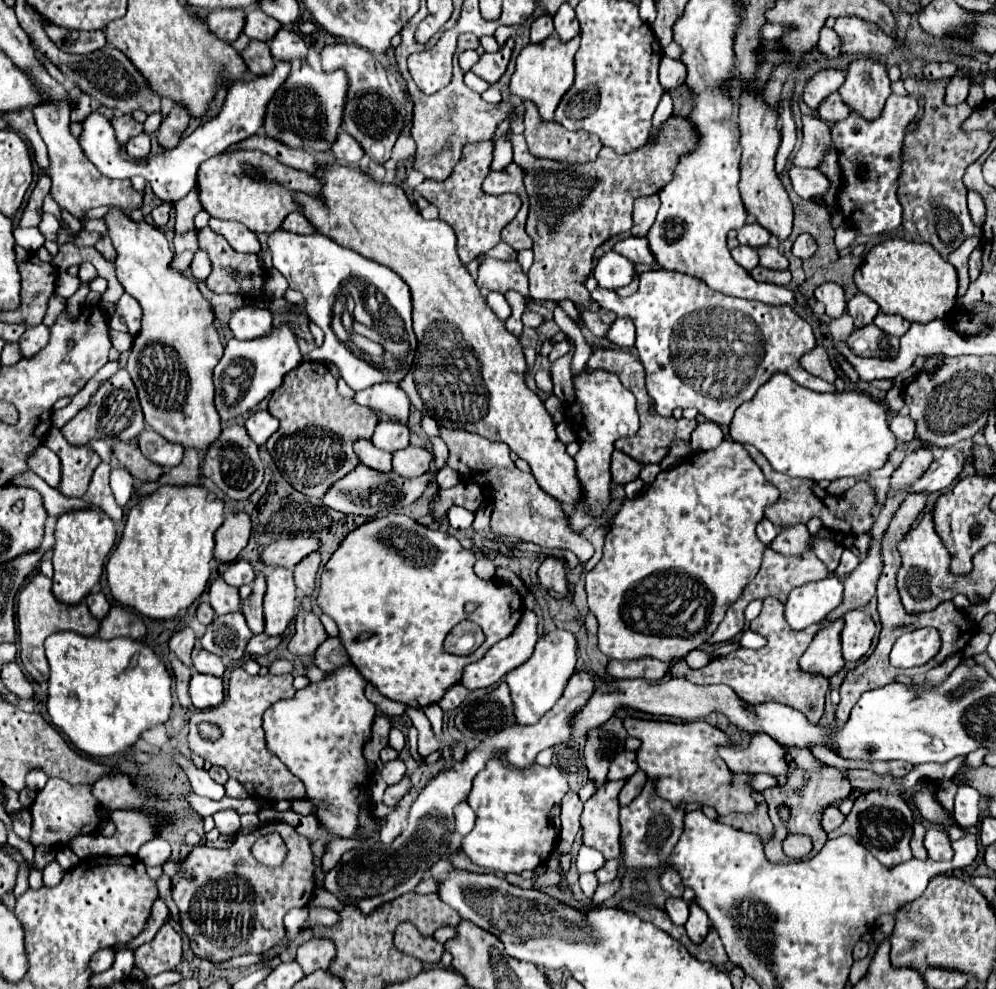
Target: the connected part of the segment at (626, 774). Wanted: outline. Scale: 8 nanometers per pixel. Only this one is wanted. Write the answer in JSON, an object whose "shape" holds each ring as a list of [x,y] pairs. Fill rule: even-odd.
{"shape":[[[622,750],[610,760],[610,780],[620,780],[620,778],[630,778],[634,774],[634,756],[636,752],[632,750]]]}

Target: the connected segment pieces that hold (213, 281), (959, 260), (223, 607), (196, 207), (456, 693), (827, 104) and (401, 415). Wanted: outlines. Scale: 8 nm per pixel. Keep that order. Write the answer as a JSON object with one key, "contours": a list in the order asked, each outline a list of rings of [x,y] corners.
{"contours":[[[[208,226],[204,230],[200,230],[200,244],[204,246],[204,250],[208,252],[210,260],[212,260],[212,274],[208,276],[206,284],[212,292],[242,292],[246,296],[260,296],[262,294],[262,286],[264,286],[264,276],[266,272],[260,268],[260,262],[254,254],[240,254],[236,252],[226,238],[222,238],[220,234],[212,232]]],[[[970,236],[970,238],[966,238],[966,240],[948,256],[950,264],[954,264],[954,268],[956,268],[956,272],[958,272],[958,280],[960,280],[960,284],[958,284],[958,296],[964,296],[964,294],[966,294],[966,288],[968,288],[968,256],[970,256],[978,246],[980,246],[980,238]]],[[[222,578],[212,580],[210,588],[208,588],[208,596],[210,596],[210,606],[214,608],[216,614],[230,614],[236,612],[240,606],[240,596],[238,590],[228,586]]],[[[194,188],[188,196],[178,200],[174,204],[174,208],[176,208],[176,232],[186,232],[186,230],[194,228],[192,218],[202,210],[200,200],[198,200],[198,190]]],[[[456,684],[456,688],[450,688],[450,690],[446,692],[444,700],[440,700],[442,710],[454,710],[454,708],[458,708],[458,706],[466,700],[468,692],[470,692],[470,690],[464,688],[462,684]]],[[[832,92],[828,96],[828,100],[820,102],[820,106],[818,106],[820,118],[826,120],[828,124],[834,124],[836,120],[842,120],[844,116],[848,116],[848,112],[850,112],[850,108],[844,104],[844,100],[838,92]]],[[[392,382],[374,384],[370,388],[356,392],[354,401],[359,405],[372,408],[376,412],[382,412],[402,424],[408,422],[411,403],[398,384]]]]}

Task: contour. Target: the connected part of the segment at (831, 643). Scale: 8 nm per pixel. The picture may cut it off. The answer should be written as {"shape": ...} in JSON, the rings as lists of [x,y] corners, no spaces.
{"shape":[[[844,618],[834,620],[816,632],[808,650],[804,652],[800,666],[806,672],[824,672],[824,676],[832,676],[844,666],[842,648],[840,648],[840,632],[844,628]]]}

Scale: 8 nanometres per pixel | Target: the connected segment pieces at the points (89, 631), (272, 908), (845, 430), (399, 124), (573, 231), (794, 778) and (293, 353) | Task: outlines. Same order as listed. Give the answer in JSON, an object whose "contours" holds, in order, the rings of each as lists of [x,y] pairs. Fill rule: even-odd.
{"contours":[[[[36,574],[28,582],[28,586],[18,594],[16,616],[18,616],[20,658],[22,658],[24,668],[32,676],[32,680],[38,682],[38,684],[46,682],[46,678],[48,678],[48,662],[46,662],[46,654],[44,654],[44,640],[50,634],[62,632],[62,630],[74,630],[78,634],[94,636],[98,632],[98,628],[100,628],[100,622],[90,614],[90,610],[88,610],[88,606],[84,602],[68,606],[68,604],[56,600],[54,594],[52,594],[52,580],[46,578],[44,574]]],[[[284,824],[284,844],[288,848],[286,860],[278,868],[268,868],[252,856],[252,844],[258,840],[260,830],[238,834],[228,850],[216,850],[208,846],[196,846],[184,862],[184,868],[190,872],[190,878],[182,878],[172,890],[172,898],[180,912],[180,926],[190,938],[190,948],[194,956],[210,962],[226,962],[242,954],[262,954],[276,946],[284,936],[284,916],[292,908],[306,906],[314,894],[314,864],[310,840],[298,834],[290,824]],[[236,860],[244,860],[242,868],[236,868]]],[[[776,374],[764,388],[756,392],[756,396],[750,402],[744,402],[730,424],[730,436],[732,440],[740,444],[752,444],[756,446],[766,460],[772,464],[776,472],[788,474],[788,476],[800,476],[810,478],[814,482],[820,480],[838,480],[838,478],[858,478],[866,472],[878,470],[886,464],[890,452],[896,448],[896,438],[888,428],[886,422],[886,406],[872,400],[866,394],[860,392],[826,392],[816,394],[800,384],[796,384],[790,376]]],[[[336,42],[322,48],[322,68],[326,72],[332,72],[336,68],[344,68],[350,82],[348,92],[348,104],[344,110],[344,130],[354,136],[364,152],[378,164],[384,164],[390,158],[392,146],[404,128],[404,118],[400,116],[400,104],[394,98],[394,92],[388,84],[384,66],[372,56],[372,52],[348,44],[348,42]]],[[[670,118],[666,124],[660,126],[658,132],[658,144],[646,144],[640,148],[640,152],[634,152],[632,156],[616,156],[612,148],[602,148],[592,162],[574,162],[568,164],[564,160],[548,160],[548,158],[536,158],[528,152],[524,136],[512,136],[514,146],[514,162],[520,166],[524,174],[524,186],[530,200],[530,212],[526,220],[526,232],[532,238],[534,246],[534,264],[528,270],[530,278],[530,292],[528,296],[532,300],[562,300],[570,298],[584,308],[590,308],[588,304],[588,290],[584,286],[588,274],[592,272],[592,256],[600,244],[604,244],[614,234],[622,234],[632,228],[632,204],[640,196],[656,194],[672,180],[672,172],[678,164],[678,156],[684,152],[690,152],[696,146],[696,130],[688,120],[682,118]]],[[[790,766],[788,768],[788,780],[784,786],[776,786],[774,790],[770,790],[770,796],[766,796],[766,802],[768,802],[768,808],[770,808],[770,818],[774,822],[774,834],[772,838],[764,844],[766,846],[766,856],[772,860],[772,862],[792,862],[792,858],[788,858],[782,850],[782,840],[786,838],[788,832],[792,834],[806,834],[812,838],[812,854],[820,852],[820,848],[824,846],[824,842],[828,840],[826,838],[826,832],[822,830],[820,826],[820,816],[822,816],[822,810],[828,808],[830,804],[834,804],[836,800],[844,800],[850,796],[852,788],[850,788],[850,782],[848,778],[842,774],[842,770],[838,768],[830,768],[830,766],[824,766],[816,772],[812,770],[802,770],[802,768],[794,768]],[[776,792],[776,794],[774,794]],[[782,804],[788,804],[790,806],[790,814],[792,814],[792,820],[782,824],[778,814],[776,814],[776,808],[782,806]]],[[[280,324],[274,326],[274,334],[266,334],[254,340],[236,340],[232,338],[226,344],[224,356],[214,368],[214,384],[216,384],[216,410],[222,420],[232,420],[252,408],[274,392],[284,376],[302,362],[302,354],[298,348],[298,336],[294,326]]]]}

